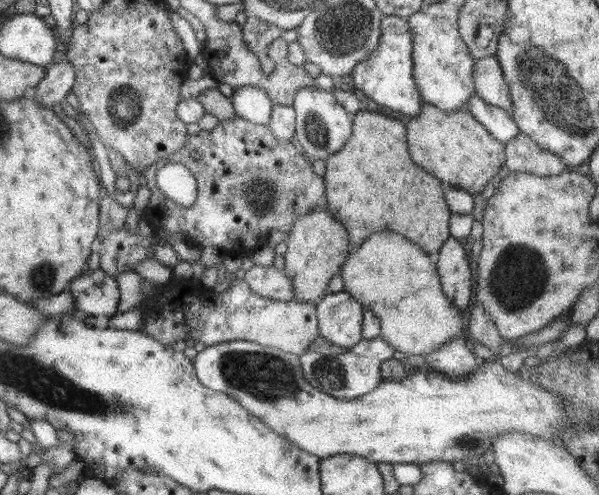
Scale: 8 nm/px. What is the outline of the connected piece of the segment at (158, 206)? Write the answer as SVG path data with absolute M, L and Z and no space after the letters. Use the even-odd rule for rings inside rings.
M241 118L223 120L213 129L200 130L197 135L187 135L186 141L180 150L169 159L175 163L182 164L191 171L196 180L196 196L194 204L189 207L181 207L173 200L169 200L156 187L155 174L159 164L145 169L142 175L145 184L150 190L150 199L144 208L143 219L149 223L149 236L138 234L129 235L126 230L113 231L103 236L99 241L98 268L101 268L107 276L115 279L115 274L121 274L123 270L133 270L141 260L151 258L151 246L171 246L177 236L185 236L199 249L212 246L218 250L239 252L249 255L253 248L261 248L266 244L268 233L271 230L280 230L286 236L291 232L291 225L295 220L305 217L315 208L321 206L321 198L324 194L324 181L311 169L311 161L307 159L298 149L294 141L280 142L273 136L268 125L251 123ZM191 153L201 153L201 157L194 159Z

